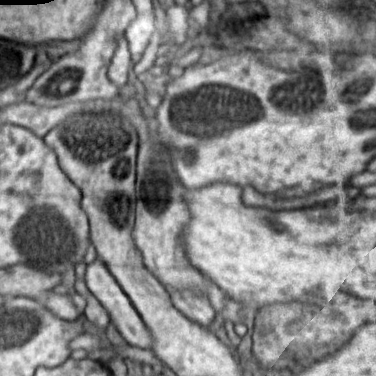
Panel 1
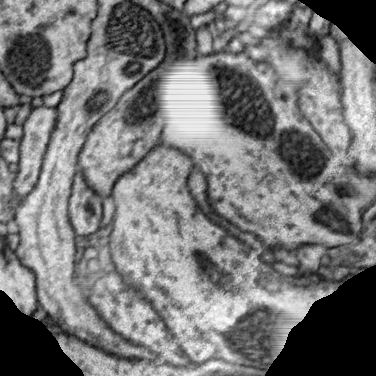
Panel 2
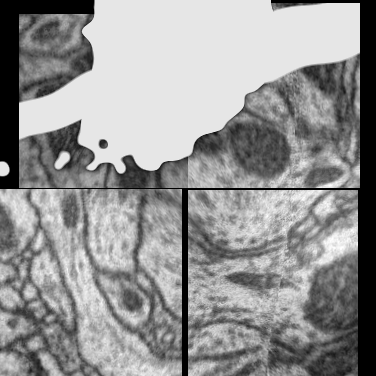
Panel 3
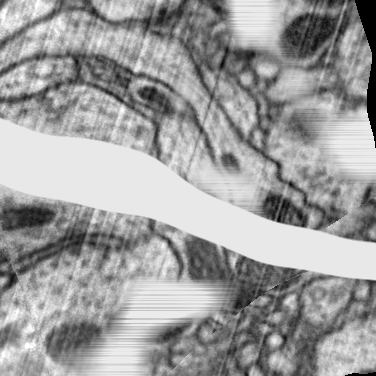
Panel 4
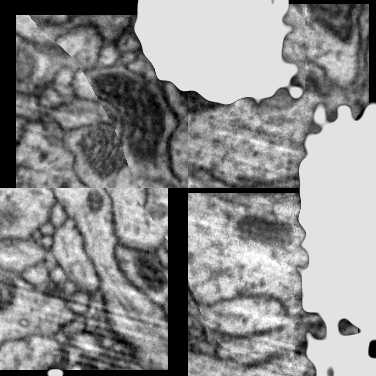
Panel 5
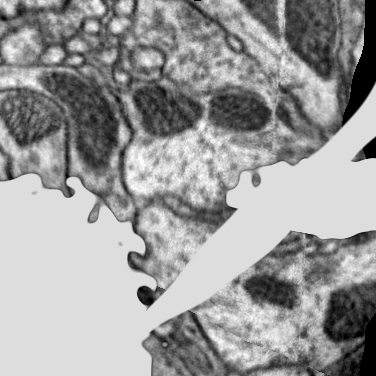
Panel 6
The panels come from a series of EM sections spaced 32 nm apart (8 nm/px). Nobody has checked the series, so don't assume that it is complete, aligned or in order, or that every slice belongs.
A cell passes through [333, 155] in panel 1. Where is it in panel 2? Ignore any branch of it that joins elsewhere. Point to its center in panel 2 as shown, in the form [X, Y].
[266, 170]

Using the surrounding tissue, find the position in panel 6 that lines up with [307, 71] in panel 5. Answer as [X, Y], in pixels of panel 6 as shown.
[279, 99]

